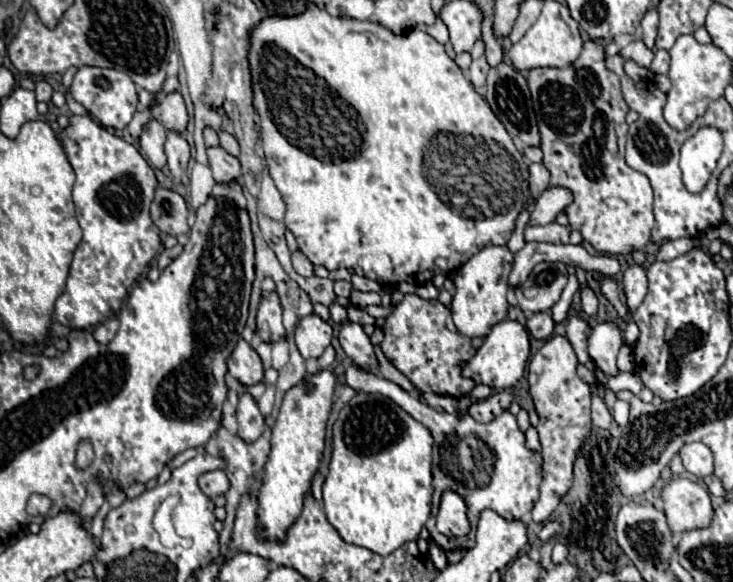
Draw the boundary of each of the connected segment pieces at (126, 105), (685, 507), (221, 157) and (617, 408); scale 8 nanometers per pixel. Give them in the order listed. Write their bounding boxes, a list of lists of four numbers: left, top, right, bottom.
[[70,66,138,130],[662,480,712,532],[206,146,240,182],[612,400,630,426]]

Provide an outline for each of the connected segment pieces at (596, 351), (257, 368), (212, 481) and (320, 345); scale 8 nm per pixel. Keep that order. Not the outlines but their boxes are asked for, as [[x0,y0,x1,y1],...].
[[588,322,622,376],[226,338,264,384],[200,470,228,498],[296,314,332,358]]

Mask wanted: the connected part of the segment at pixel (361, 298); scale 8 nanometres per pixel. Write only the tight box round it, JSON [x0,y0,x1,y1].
[350,290,380,308]

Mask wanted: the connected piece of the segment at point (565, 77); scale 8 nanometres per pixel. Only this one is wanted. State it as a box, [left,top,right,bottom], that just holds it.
[528,40,654,256]

